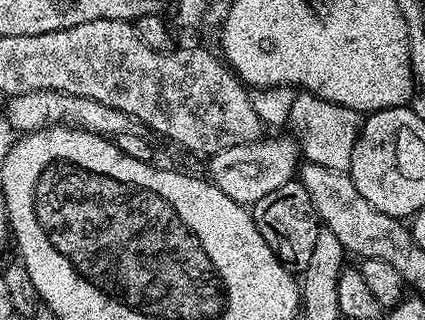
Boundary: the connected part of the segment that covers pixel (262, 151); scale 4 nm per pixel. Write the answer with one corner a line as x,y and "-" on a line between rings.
291,135
272,136
252,141
251,144
230,146
221,152
211,153
207,157
207,179
212,181
226,198
245,206
256,204
270,190
278,190
278,186
286,186
286,182
294,179
298,172
298,165
302,160
300,146

